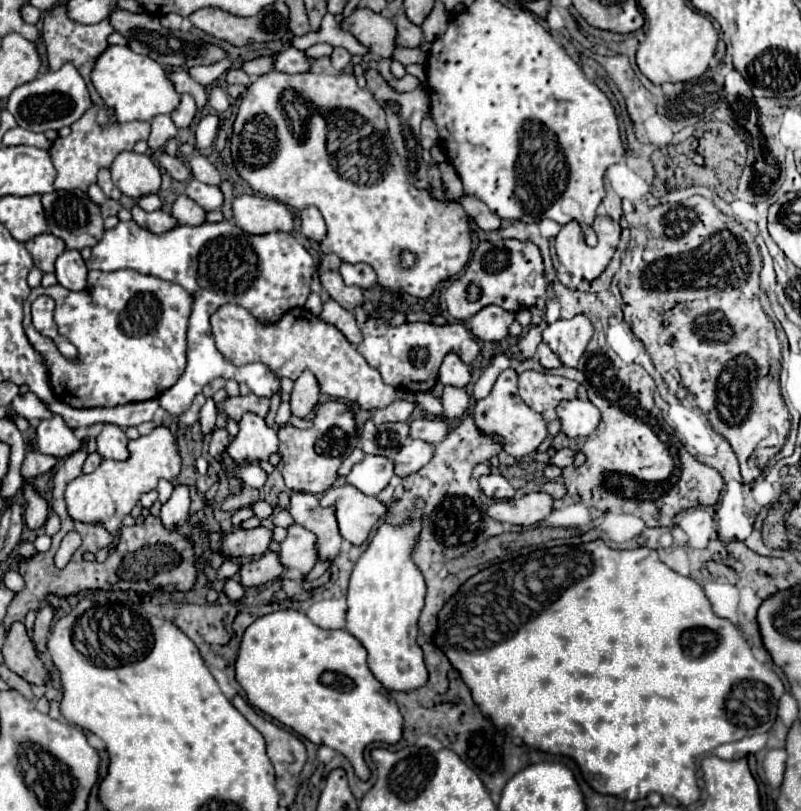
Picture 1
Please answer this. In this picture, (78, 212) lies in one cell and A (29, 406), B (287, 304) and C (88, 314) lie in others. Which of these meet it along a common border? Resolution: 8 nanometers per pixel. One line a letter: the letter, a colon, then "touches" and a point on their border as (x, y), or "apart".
A: apart
B: touches (101, 238)
C: apart

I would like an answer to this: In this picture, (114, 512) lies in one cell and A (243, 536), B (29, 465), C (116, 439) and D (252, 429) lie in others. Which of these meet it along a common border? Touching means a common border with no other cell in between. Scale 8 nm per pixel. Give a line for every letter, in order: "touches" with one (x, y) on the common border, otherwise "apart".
A: apart
B: apart
C: touches (120, 460)
D: apart

